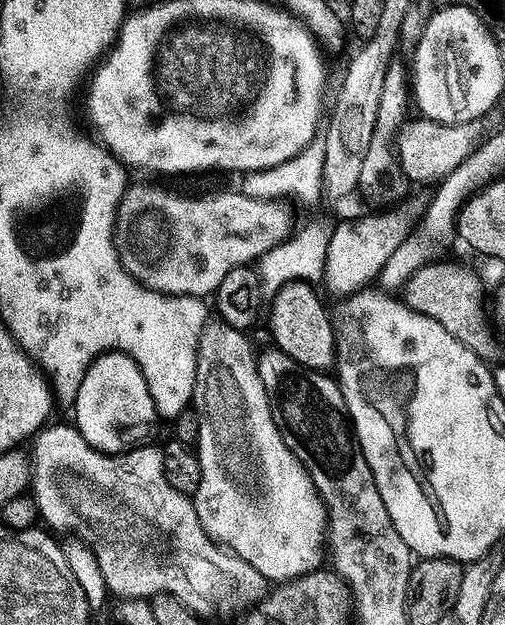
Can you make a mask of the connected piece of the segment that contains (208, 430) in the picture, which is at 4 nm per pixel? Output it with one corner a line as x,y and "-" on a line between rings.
219,319
209,320
208,324
204,326
204,330
200,332
200,342
196,347
196,382
192,388
192,399
190,402
191,408
196,408
196,441
194,440
194,448
198,459
200,460
200,478
198,479
198,485
195,493
191,494
191,501
193,506
197,509
198,519
201,520
202,527
208,532
209,536
220,546
224,546
231,553
237,553
242,559
246,559
246,563
250,563
250,567
254,567
255,570
260,571
262,576
266,577
269,582
272,583
283,583
285,581
291,581
293,577
301,577
303,573
310,573
313,569
321,568
322,561
320,556
323,558
326,553
326,530
328,527
328,512
324,509
324,501
318,495
318,491
314,487
314,483
310,479
310,475
302,467
302,463
298,460
289,445
284,442
284,436
278,431
278,427
274,423
274,415
270,411
270,403
268,402
268,396
266,395
266,387
262,387
262,379
258,375
258,367
256,366
257,354
252,353
252,345
248,342
249,334
247,332
235,329
226,324
225,321

